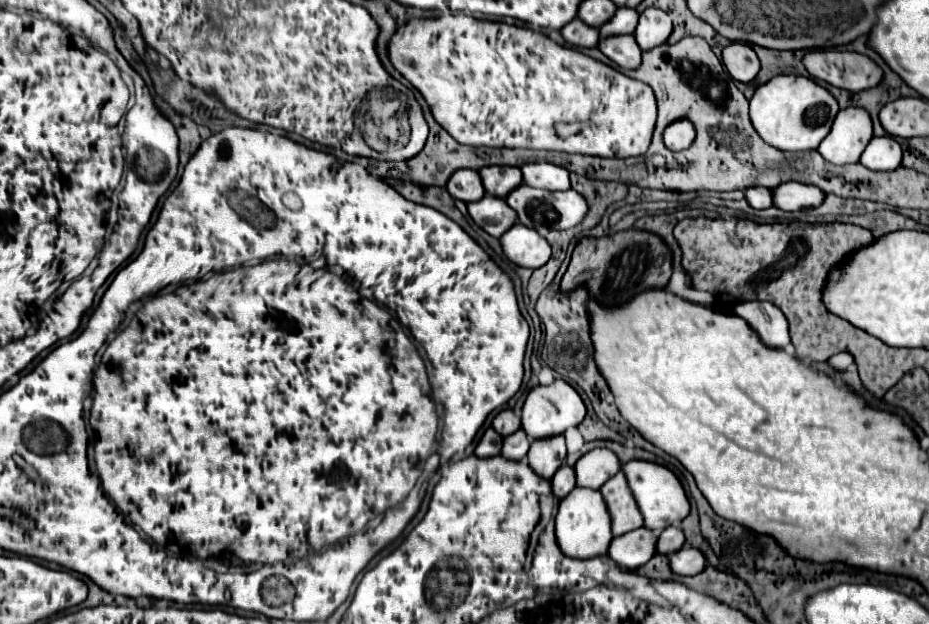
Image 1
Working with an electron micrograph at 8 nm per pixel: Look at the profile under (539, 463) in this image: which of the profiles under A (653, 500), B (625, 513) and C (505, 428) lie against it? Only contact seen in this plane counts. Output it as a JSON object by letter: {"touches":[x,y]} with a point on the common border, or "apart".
{"A":"apart","B":"apart","C":"apart"}

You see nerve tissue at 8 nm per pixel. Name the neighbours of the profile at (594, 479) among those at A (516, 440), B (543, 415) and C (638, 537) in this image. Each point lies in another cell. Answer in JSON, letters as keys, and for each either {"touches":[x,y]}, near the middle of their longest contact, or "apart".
{"A":"apart","B":"apart","C":"apart"}

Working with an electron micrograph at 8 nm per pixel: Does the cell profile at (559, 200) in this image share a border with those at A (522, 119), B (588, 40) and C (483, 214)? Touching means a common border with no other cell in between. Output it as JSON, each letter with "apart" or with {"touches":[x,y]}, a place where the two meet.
{"A":"apart","B":"apart","C":{"touches":[511,208]}}

